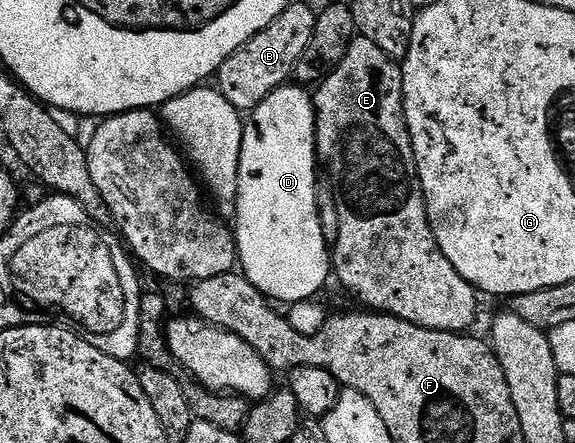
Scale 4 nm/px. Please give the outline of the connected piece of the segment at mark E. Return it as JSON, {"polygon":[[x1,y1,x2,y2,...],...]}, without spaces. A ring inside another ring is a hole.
{"polygon":[[357,35,351,41,351,45,347,45,347,53,343,57,343,61,339,61,337,68,326,79,322,79,319,86,312,92,311,95,313,101,313,111,317,115,317,162,322,168,325,167,329,170,329,175,333,178,333,184,331,184,331,190,334,195,337,196,337,208,339,209,339,237,337,242,331,251,331,267,335,272,335,279,338,279,347,290,353,295,358,295,363,302,366,303,366,308,372,309,377,313,384,313,387,315,393,315,397,319,402,319,408,323,414,323,416,327,426,327,432,331,451,331,454,333,465,333,470,330,469,326,477,319,477,298,479,298,478,292,474,287,466,281,463,277,459,277,459,273,451,265,451,261,447,261,447,257,443,257,443,253,437,250,437,242,433,236,433,230,429,224,429,218,427,217,427,209,425,208,425,194,421,188,421,182,417,176,417,162,413,156,413,142,409,136,409,130,405,124,405,106,403,105,403,77,401,76,401,63,398,60,391,58,387,53,383,53,383,49,379,49,379,45,375,45,375,41,367,41,367,37]]}

